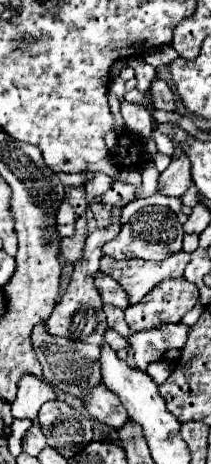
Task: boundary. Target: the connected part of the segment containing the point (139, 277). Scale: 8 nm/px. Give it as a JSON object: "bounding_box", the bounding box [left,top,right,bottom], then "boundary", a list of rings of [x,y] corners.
{"bounding_box":[100,255,190,305],"boundary":[[[168,255],[168,259],[161,261],[144,261],[144,259],[132,259],[132,261],[114,261],[110,257],[102,257],[100,269],[108,275],[112,275],[116,281],[122,281],[124,291],[128,293],[130,305],[138,303],[158,281],[166,277],[180,277],[186,263],[190,261],[190,255]]]}

